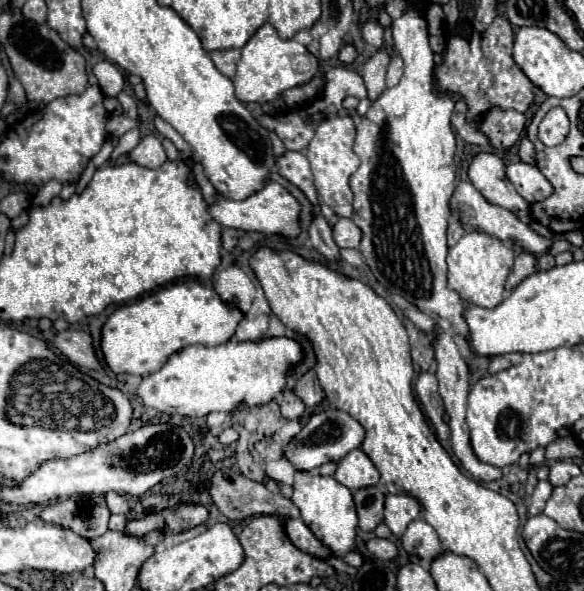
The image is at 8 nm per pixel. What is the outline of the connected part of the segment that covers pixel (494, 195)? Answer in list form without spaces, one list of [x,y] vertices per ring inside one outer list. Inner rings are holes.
[[[480,152],[468,166],[468,178],[484,194],[488,202],[512,210],[522,222],[528,224],[528,202],[522,196],[518,196],[514,186],[506,180],[504,168],[504,160],[498,154]]]

